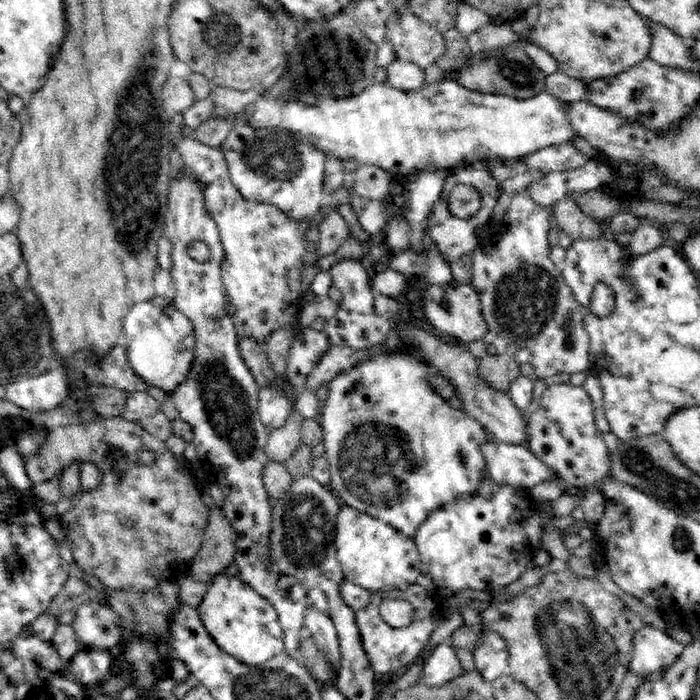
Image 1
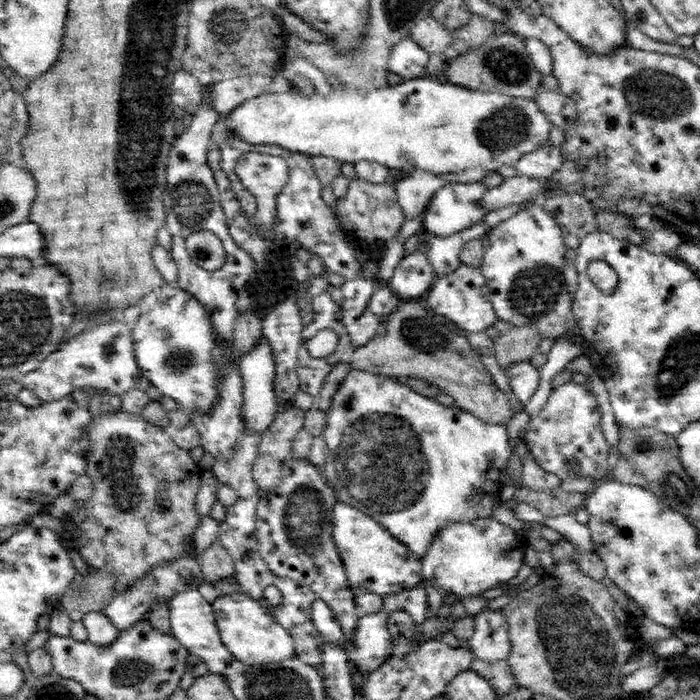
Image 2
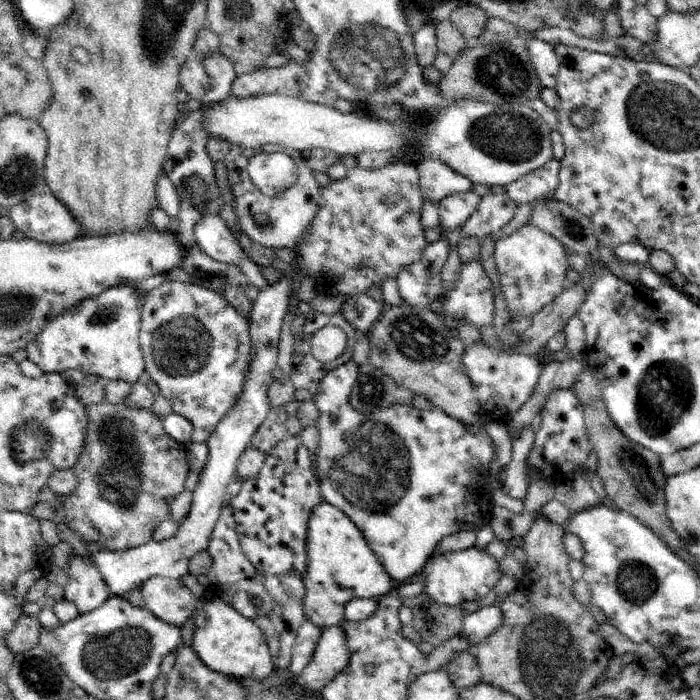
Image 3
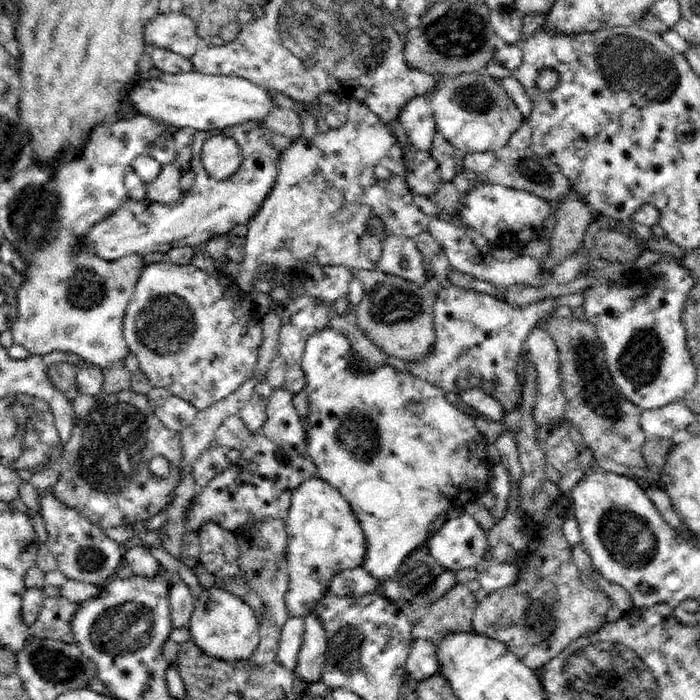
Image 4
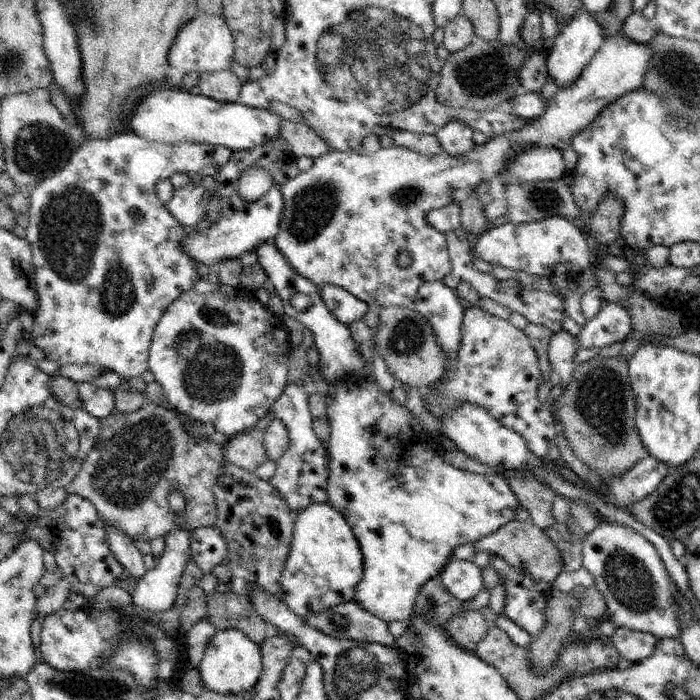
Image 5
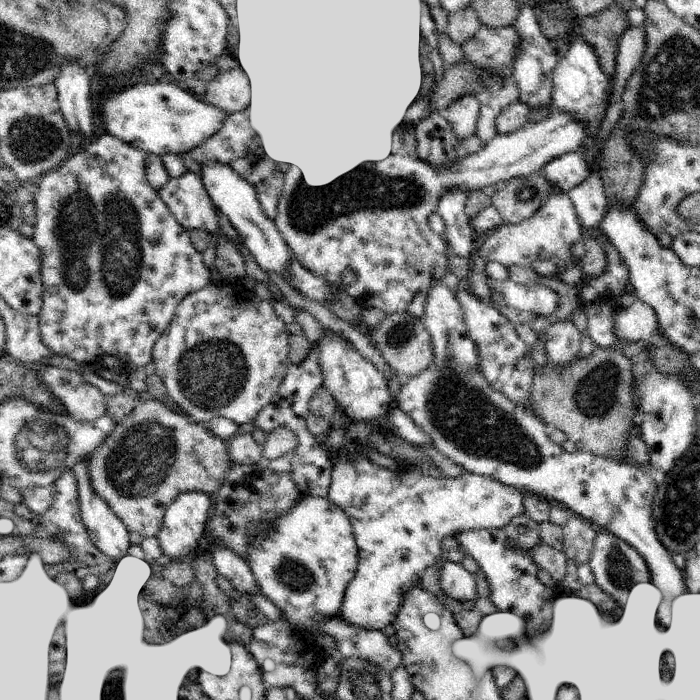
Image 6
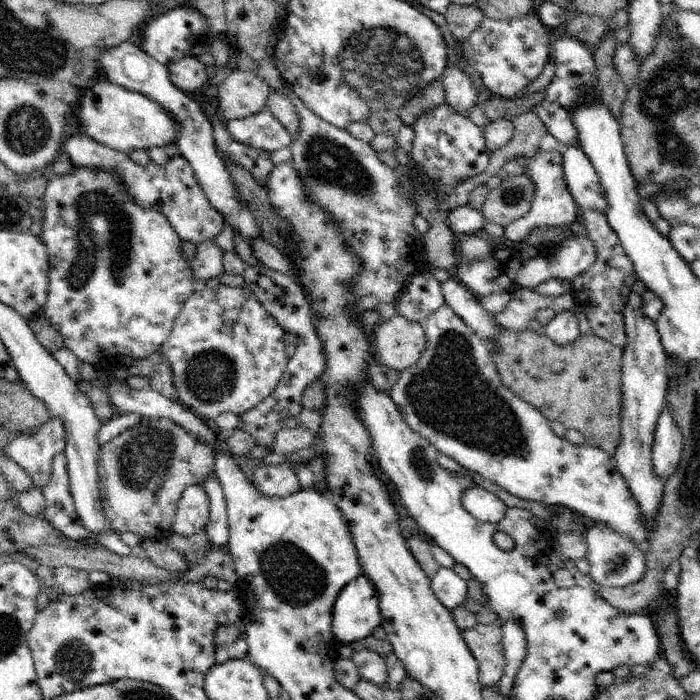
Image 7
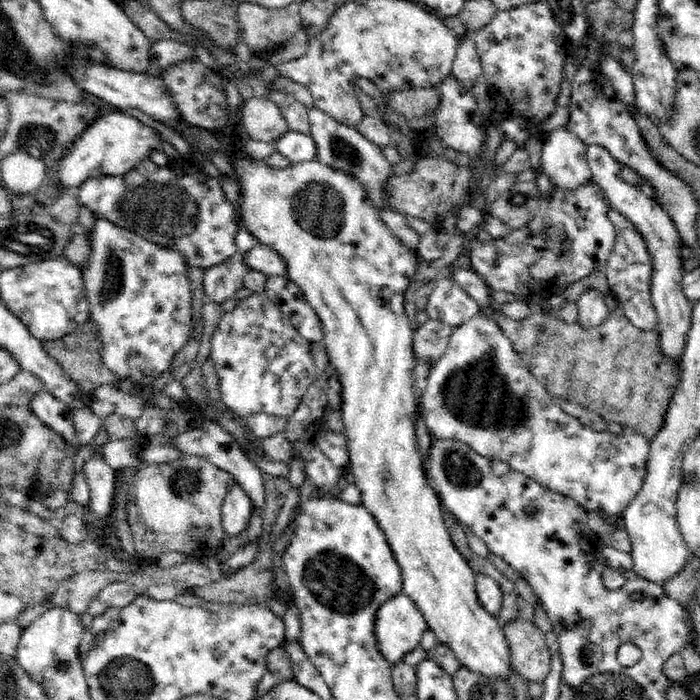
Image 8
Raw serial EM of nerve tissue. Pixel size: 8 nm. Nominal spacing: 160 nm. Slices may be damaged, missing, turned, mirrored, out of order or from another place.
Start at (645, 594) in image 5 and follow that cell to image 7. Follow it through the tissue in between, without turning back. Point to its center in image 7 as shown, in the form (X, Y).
(615, 562)

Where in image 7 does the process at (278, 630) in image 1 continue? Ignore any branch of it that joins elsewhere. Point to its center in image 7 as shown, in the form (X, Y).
(237, 689)

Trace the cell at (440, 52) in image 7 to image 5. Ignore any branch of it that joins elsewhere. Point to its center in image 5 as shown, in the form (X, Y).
(360, 53)

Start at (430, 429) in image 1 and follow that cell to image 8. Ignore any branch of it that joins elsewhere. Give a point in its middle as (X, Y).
(401, 627)

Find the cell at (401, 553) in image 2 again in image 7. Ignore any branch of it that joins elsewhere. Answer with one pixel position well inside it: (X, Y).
(294, 555)

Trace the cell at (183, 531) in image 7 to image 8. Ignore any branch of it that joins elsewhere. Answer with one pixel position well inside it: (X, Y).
(237, 511)

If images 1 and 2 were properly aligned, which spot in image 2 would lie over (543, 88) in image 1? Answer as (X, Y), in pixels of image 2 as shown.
(547, 87)

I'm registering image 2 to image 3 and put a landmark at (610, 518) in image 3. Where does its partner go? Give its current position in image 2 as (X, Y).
(628, 500)

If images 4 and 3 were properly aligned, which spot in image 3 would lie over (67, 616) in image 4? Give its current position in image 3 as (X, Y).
(72, 631)

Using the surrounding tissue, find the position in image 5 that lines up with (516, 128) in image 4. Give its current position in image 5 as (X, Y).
(547, 168)

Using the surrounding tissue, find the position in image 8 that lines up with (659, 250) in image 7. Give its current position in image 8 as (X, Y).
(684, 237)

